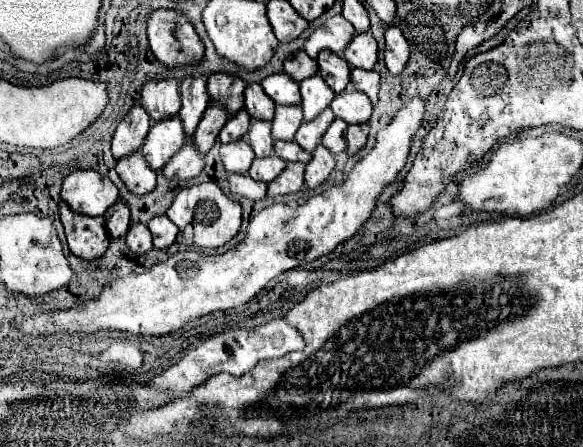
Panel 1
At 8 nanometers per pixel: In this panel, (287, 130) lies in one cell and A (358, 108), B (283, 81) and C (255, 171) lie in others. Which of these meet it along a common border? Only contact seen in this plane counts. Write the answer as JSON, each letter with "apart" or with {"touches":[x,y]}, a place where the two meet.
{"A":"apart","B":{"touches":[287,104]},"C":"apart"}

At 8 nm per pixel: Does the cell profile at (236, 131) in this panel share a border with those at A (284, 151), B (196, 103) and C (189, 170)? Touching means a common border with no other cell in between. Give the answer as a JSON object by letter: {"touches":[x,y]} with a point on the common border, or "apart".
{"A":"apart","B":"apart","C":"apart"}

